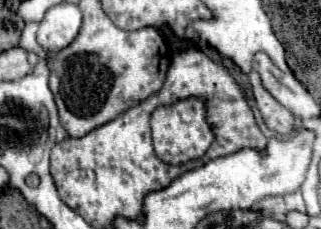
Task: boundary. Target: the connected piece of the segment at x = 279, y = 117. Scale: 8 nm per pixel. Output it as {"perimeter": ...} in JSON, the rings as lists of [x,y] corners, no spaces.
{"perimeter":[[[251,70],[249,74],[249,82],[251,82],[251,88],[253,88],[253,96],[255,96],[255,104],[263,116],[263,122],[267,124],[269,130],[275,130],[277,134],[281,136],[289,136],[293,132],[293,124],[295,124],[295,118],[293,114],[281,106],[261,84],[259,80],[259,74],[255,70]]]}

